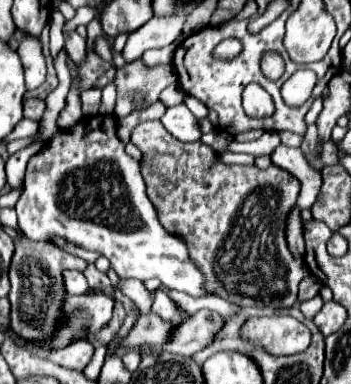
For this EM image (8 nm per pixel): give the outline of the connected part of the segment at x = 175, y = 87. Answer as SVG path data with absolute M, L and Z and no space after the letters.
M174 83L162 91L159 99L167 107L171 107L183 102L184 92L177 83Z

